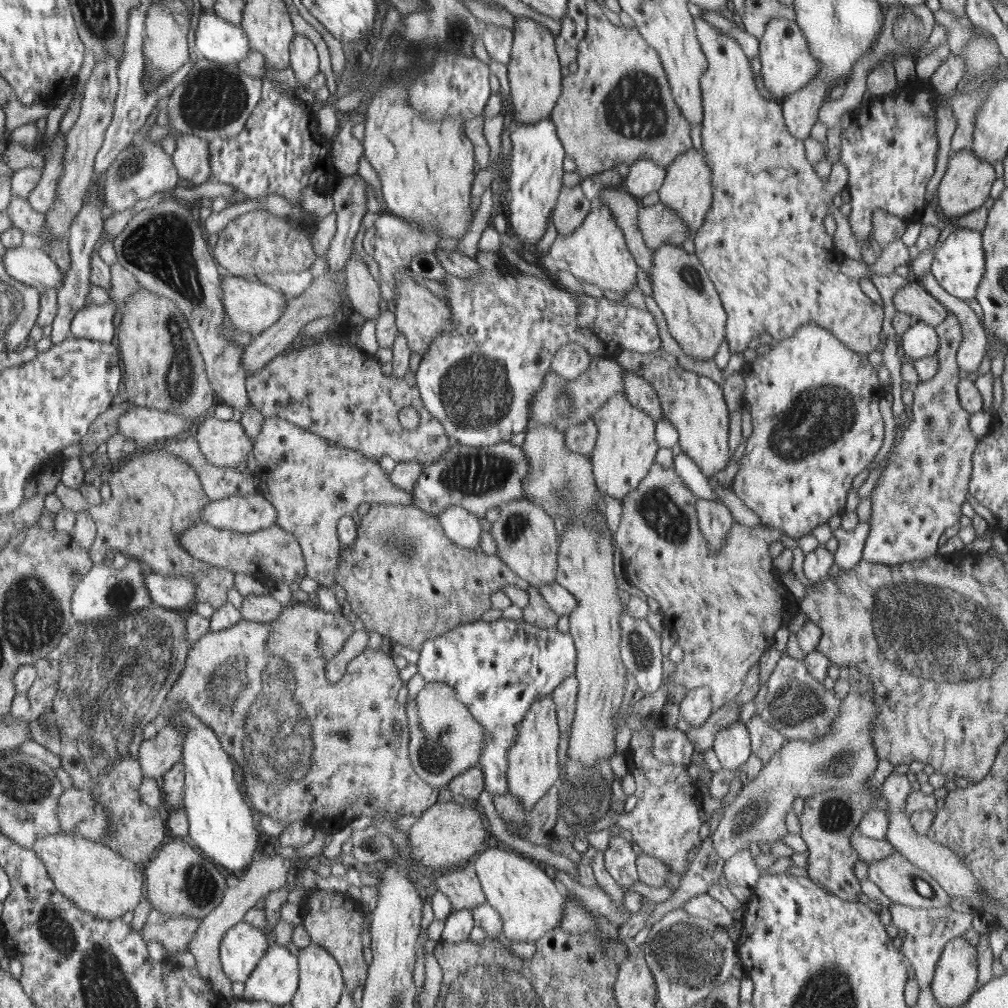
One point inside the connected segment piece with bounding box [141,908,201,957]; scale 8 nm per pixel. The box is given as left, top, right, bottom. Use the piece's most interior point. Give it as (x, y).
(175, 933)

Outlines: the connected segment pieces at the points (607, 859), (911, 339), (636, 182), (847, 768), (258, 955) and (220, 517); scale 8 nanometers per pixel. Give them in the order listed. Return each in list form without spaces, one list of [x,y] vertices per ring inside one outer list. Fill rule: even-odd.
[[[622,837],[610,838],[604,853],[604,866],[612,878],[623,887],[630,888],[639,880],[636,856],[632,843]]]
[[[922,321],[912,324],[903,334],[899,351],[903,358],[920,358],[935,356],[939,349],[939,338],[934,327]]]
[[[638,159],[629,165],[629,173],[625,178],[624,188],[639,200],[642,197],[660,190],[668,169],[650,159]]]
[[[852,687],[842,699],[839,715],[832,720],[829,734],[810,742],[789,739],[788,743],[764,764],[762,770],[752,781],[742,781],[742,790],[736,800],[722,813],[719,825],[712,832],[712,843],[716,853],[726,862],[740,849],[750,849],[750,842],[756,842],[768,849],[777,840],[783,841],[788,835],[786,815],[793,806],[796,797],[806,800],[826,789],[842,791],[866,791],[866,781],[872,777],[879,757],[871,738],[872,719],[878,715],[878,706],[874,704],[875,688],[866,696],[860,696]]]
[[[242,920],[228,930],[219,947],[219,960],[231,983],[246,983],[265,957],[266,936]]]
[[[256,492],[254,495],[248,495],[246,499],[229,497],[222,500],[212,500],[209,506],[202,507],[201,523],[240,533],[258,532],[276,525],[277,512],[278,510],[274,508],[272,502],[265,500],[259,492]]]

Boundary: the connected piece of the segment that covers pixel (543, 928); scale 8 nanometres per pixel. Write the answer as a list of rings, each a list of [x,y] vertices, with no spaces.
[[[492,847],[480,853],[474,868],[486,900],[499,912],[503,933],[510,941],[534,944],[561,924],[565,895],[558,892],[558,886],[540,870],[540,866],[528,864],[528,858],[520,858],[520,854],[512,849],[505,851]]]

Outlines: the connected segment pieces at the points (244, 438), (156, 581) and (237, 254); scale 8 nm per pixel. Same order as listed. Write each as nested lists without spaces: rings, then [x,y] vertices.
[[[206,416],[194,429],[200,451],[213,466],[238,467],[253,451],[255,439],[245,431],[245,425],[240,421]]]
[[[154,572],[145,574],[146,589],[153,604],[164,609],[184,609],[190,607],[197,594],[194,577],[182,575],[161,575]]]
[[[267,212],[244,213],[237,216],[219,232],[215,248],[211,256],[216,264],[234,277],[253,279],[256,274],[280,272],[302,272],[310,269],[310,264],[316,260],[313,244],[313,224],[298,224],[292,228],[286,221],[276,220],[274,215]]]

